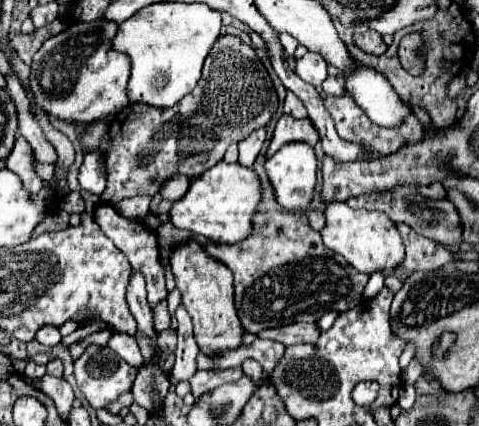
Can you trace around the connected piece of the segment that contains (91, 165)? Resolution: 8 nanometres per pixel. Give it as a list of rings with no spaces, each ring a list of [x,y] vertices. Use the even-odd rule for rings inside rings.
[[[90,151],[84,155],[84,163],[78,173],[80,187],[102,195],[106,187],[106,169],[104,169],[104,155],[100,151]]]

